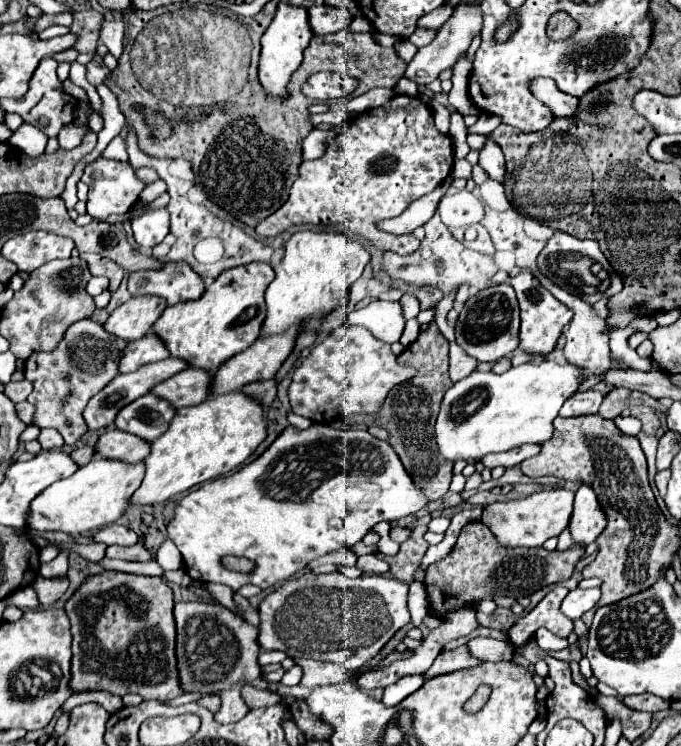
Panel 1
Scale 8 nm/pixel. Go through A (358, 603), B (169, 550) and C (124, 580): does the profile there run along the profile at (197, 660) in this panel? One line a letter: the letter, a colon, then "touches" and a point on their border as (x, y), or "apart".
A: touches (257, 639)
B: apart
C: touches (175, 650)

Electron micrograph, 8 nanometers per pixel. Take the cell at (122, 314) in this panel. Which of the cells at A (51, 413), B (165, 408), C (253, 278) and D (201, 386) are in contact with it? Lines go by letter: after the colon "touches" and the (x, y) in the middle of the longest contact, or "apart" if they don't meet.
A: touches (114, 334)
B: apart
C: touches (160, 316)
D: apart

